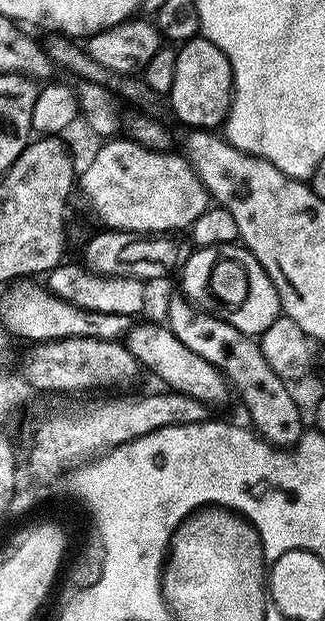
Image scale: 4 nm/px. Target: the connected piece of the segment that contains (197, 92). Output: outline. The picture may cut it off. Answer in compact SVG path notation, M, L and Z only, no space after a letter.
M200 35L178 46L177 75L173 75L169 109L177 120L184 121L184 126L205 130L222 126L231 109L231 91L229 59L215 44Z

